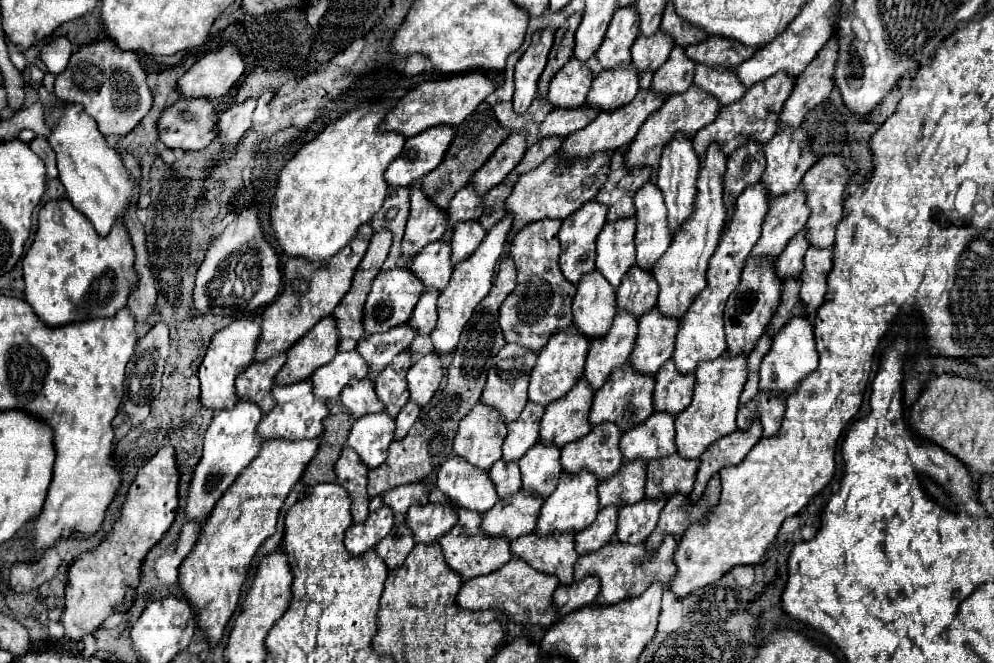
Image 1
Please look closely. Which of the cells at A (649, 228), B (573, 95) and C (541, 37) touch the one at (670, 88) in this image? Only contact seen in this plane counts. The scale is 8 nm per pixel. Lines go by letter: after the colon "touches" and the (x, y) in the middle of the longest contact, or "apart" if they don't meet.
A: apart
B: apart
C: apart

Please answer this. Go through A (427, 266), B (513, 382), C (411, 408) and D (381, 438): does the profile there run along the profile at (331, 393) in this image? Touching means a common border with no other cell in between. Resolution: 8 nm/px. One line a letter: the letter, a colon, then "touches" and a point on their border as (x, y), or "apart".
A: apart
B: apart
C: apart
D: apart

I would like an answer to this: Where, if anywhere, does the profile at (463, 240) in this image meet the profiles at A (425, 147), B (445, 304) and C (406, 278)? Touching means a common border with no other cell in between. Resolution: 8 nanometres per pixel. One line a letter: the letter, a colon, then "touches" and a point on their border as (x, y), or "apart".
A: apart
B: touches (473, 251)
C: apart

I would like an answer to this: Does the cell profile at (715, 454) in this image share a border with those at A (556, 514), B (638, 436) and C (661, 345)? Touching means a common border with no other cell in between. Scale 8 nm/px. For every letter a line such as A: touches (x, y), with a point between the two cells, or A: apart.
A: apart
B: apart
C: apart

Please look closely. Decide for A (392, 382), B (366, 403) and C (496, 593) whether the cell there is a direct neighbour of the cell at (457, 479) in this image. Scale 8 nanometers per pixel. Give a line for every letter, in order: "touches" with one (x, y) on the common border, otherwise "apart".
A: apart
B: apart
C: apart

